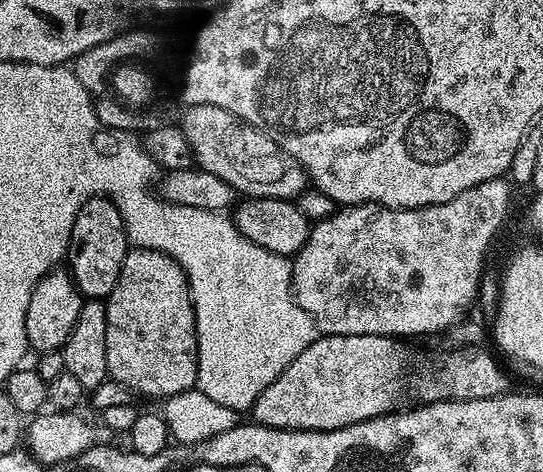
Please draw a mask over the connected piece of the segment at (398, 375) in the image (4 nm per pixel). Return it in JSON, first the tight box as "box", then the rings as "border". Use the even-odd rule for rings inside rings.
{"box":[249,334,407,432],"border":[[[349,334],[348,336],[324,336],[316,335],[312,344],[305,346],[305,350],[301,350],[301,354],[297,354],[297,358],[293,358],[293,362],[289,362],[289,366],[285,366],[285,370],[277,378],[273,378],[273,382],[269,382],[269,386],[265,386],[265,390],[261,390],[261,394],[257,398],[255,405],[249,409],[254,423],[264,424],[270,428],[284,428],[285,430],[317,430],[324,432],[325,430],[337,430],[345,426],[353,426],[365,422],[374,416],[386,416],[388,412],[396,407],[395,404],[399,400],[399,395],[403,392],[403,379],[407,376],[407,368],[403,365],[403,356],[399,353],[400,341],[393,336],[374,336],[373,334]]]}

